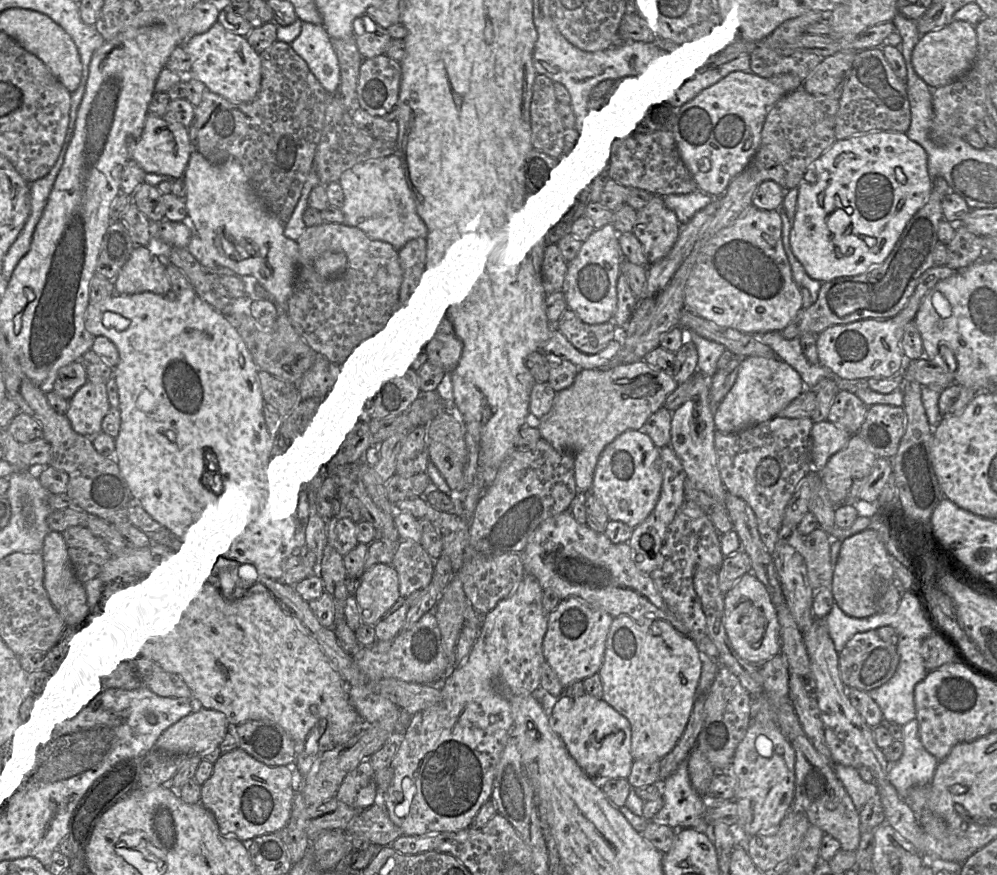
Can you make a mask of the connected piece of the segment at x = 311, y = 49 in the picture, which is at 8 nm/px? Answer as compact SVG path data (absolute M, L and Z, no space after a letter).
M303 22L300 35L293 41L292 48L305 60L310 71L317 78L324 89L331 97L341 99L341 73L336 52L332 46L331 38L327 34L323 25L316 25Z

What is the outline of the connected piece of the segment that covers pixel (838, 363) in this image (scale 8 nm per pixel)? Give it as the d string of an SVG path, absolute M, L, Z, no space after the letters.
M933 266L919 278L919 282L906 306L888 319L862 319L848 324L837 324L823 330L817 336L819 363L842 379L889 378L904 369L904 353L901 338L904 328L912 321L919 306L937 282L950 277L956 271L947 266Z

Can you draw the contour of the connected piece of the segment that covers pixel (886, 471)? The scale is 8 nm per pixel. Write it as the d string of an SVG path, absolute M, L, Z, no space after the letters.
M877 457L871 472L852 484L845 503L857 500L877 502L891 473L891 459Z

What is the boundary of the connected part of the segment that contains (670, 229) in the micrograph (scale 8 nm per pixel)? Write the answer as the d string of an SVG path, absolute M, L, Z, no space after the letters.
M653 195L650 201L637 211L637 218L632 232L640 241L649 264L652 264L661 260L670 252L678 238L680 223L675 212L665 205L663 197Z

